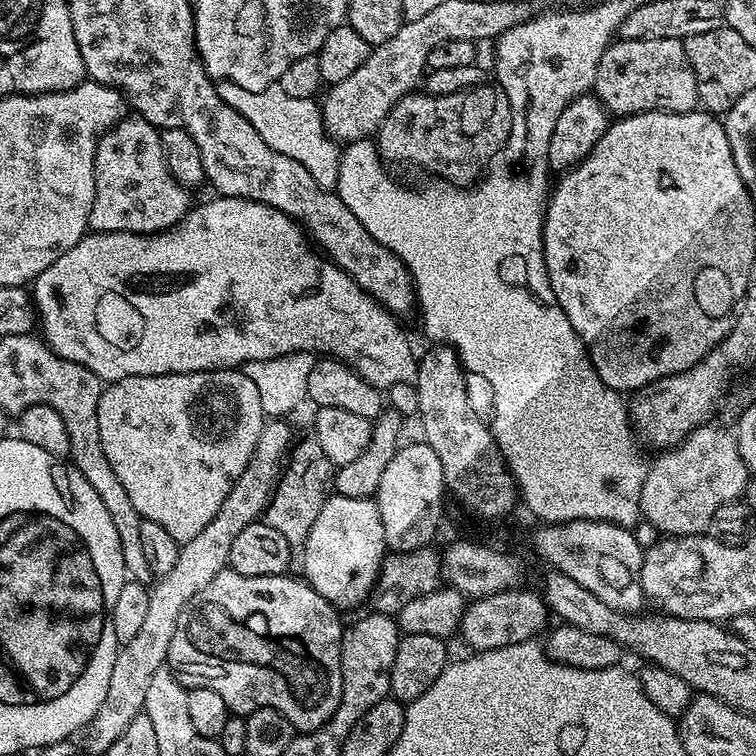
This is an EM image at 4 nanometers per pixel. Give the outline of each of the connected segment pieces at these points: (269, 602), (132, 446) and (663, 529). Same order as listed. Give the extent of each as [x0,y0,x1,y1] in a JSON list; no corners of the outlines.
[[167,570,345,733],[98,368,266,545],[640,422,750,537]]

